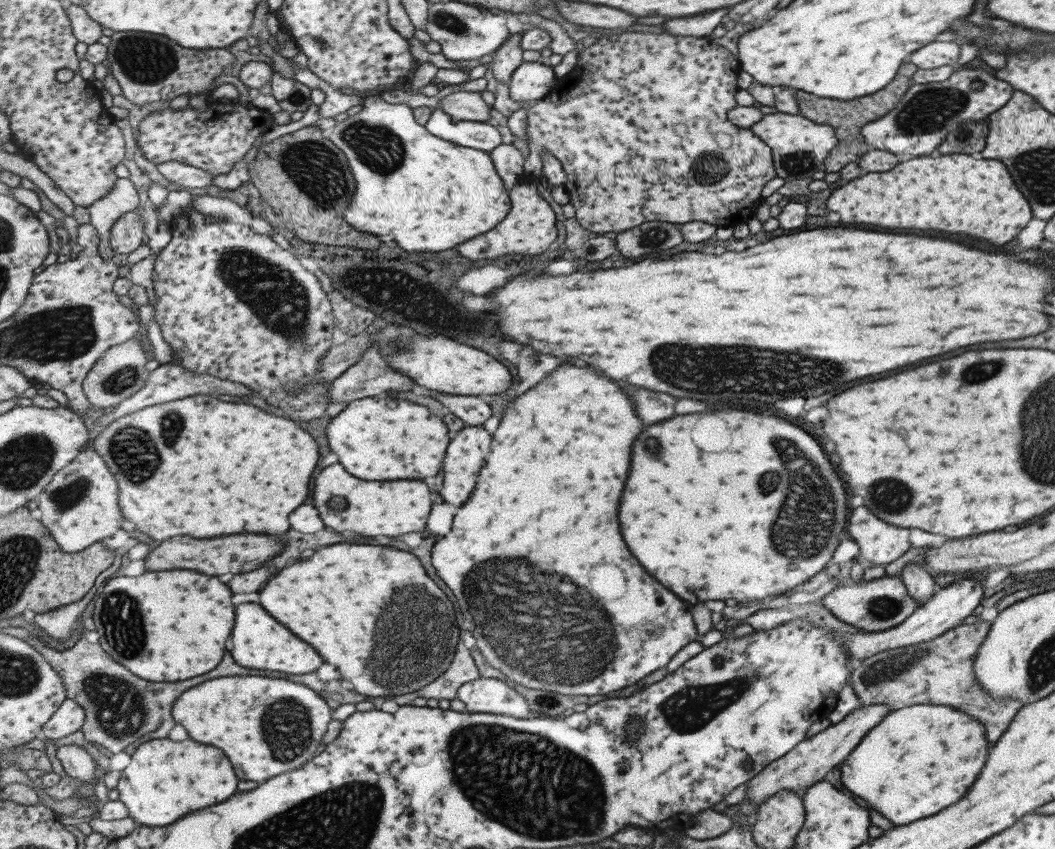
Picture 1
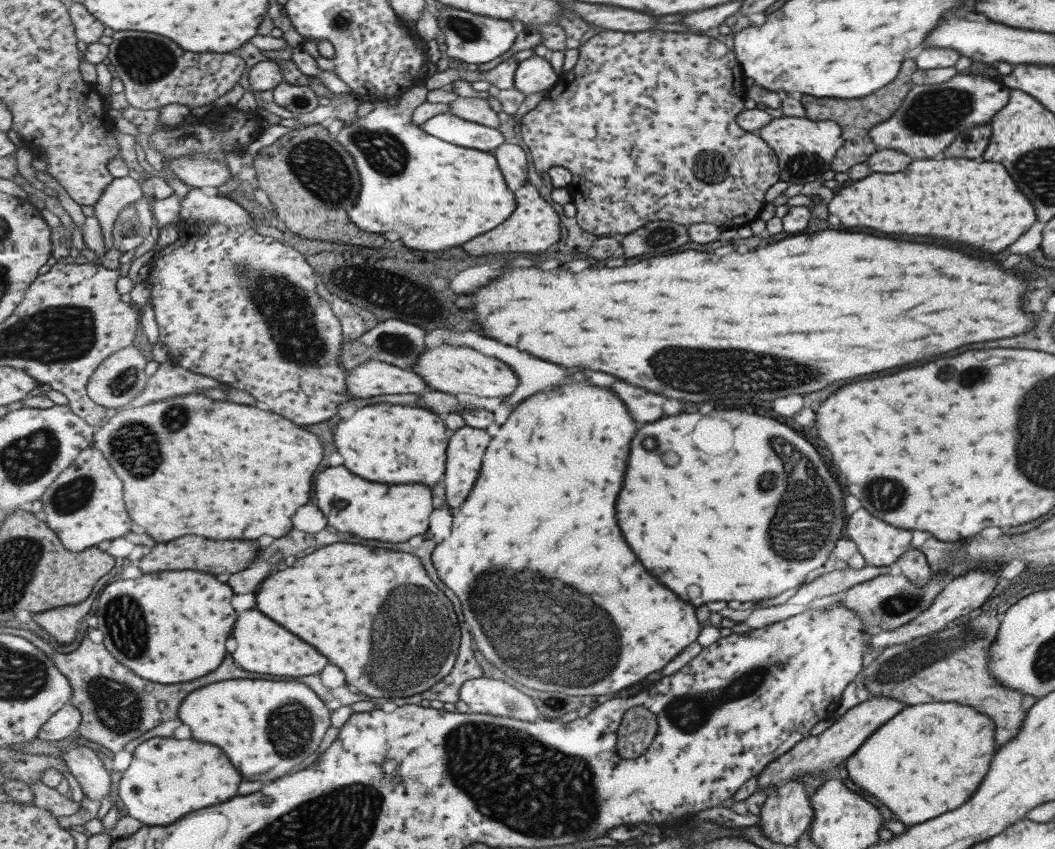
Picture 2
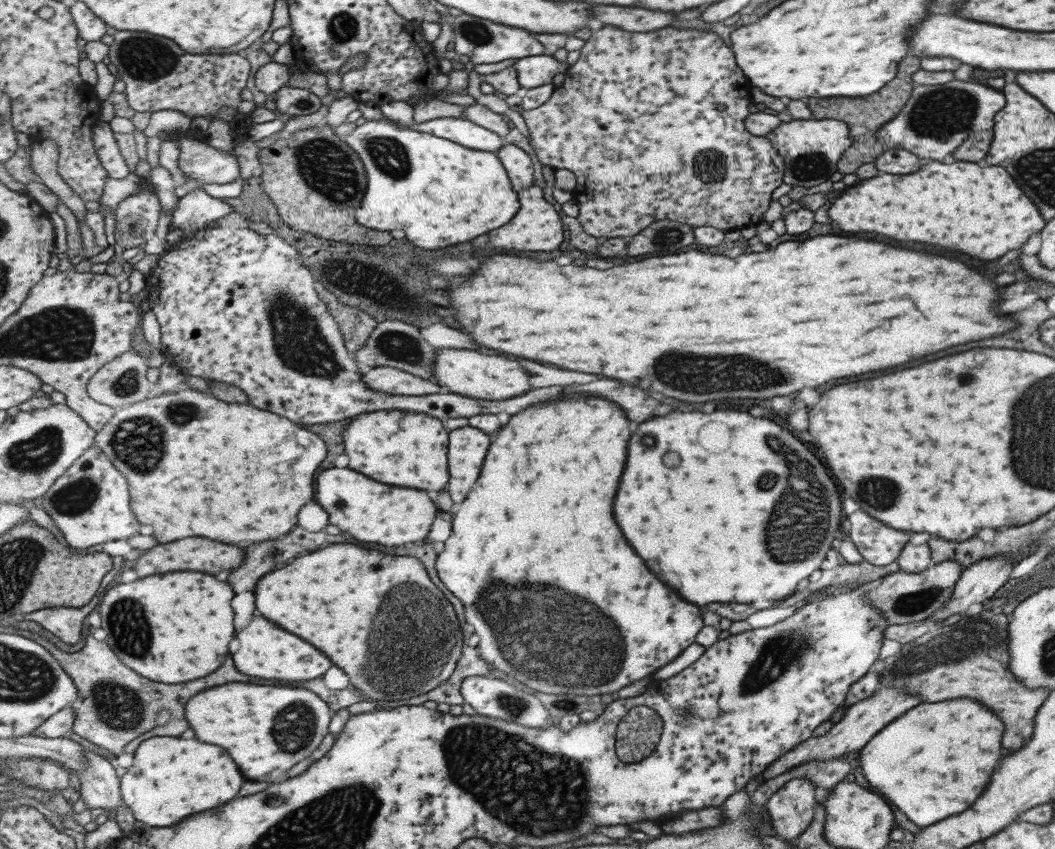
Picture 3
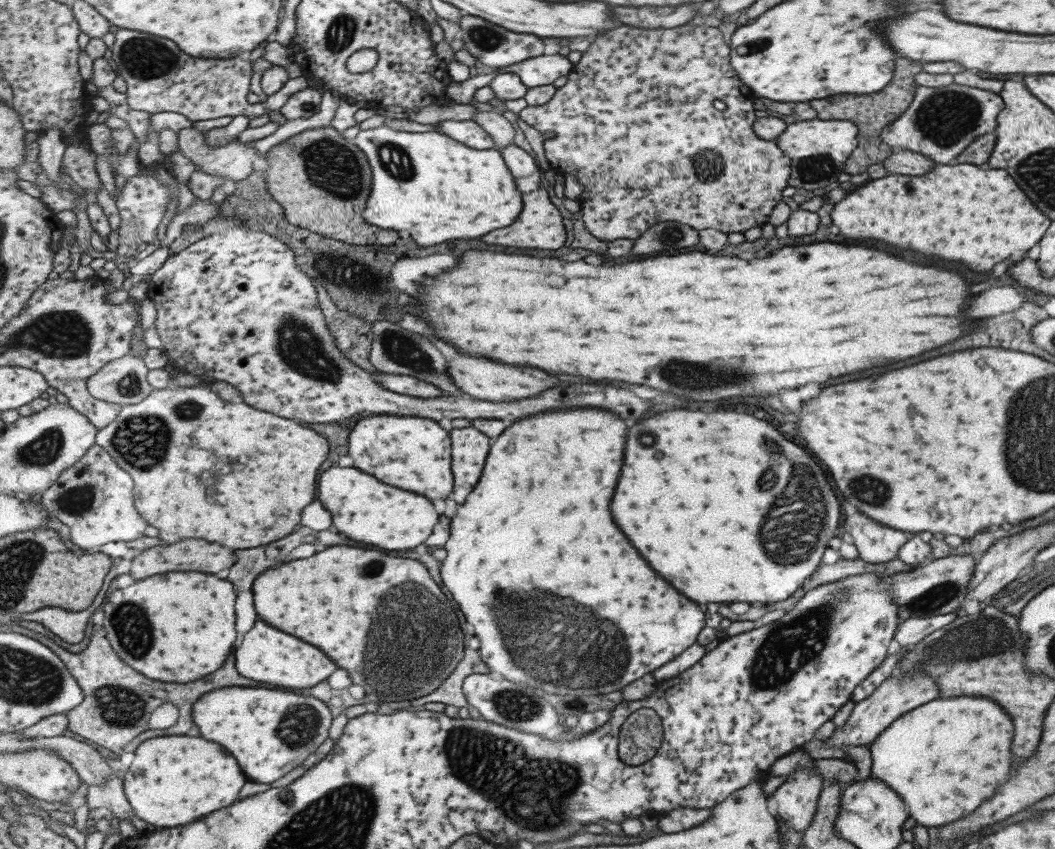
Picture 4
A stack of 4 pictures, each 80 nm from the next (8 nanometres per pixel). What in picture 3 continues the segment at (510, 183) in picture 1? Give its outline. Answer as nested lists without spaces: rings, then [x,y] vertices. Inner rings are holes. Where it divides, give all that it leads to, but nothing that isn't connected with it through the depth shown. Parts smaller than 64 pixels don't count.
[[[504,144],[496,153],[508,170],[513,188],[517,192],[531,188],[535,184],[533,158],[515,144]]]

